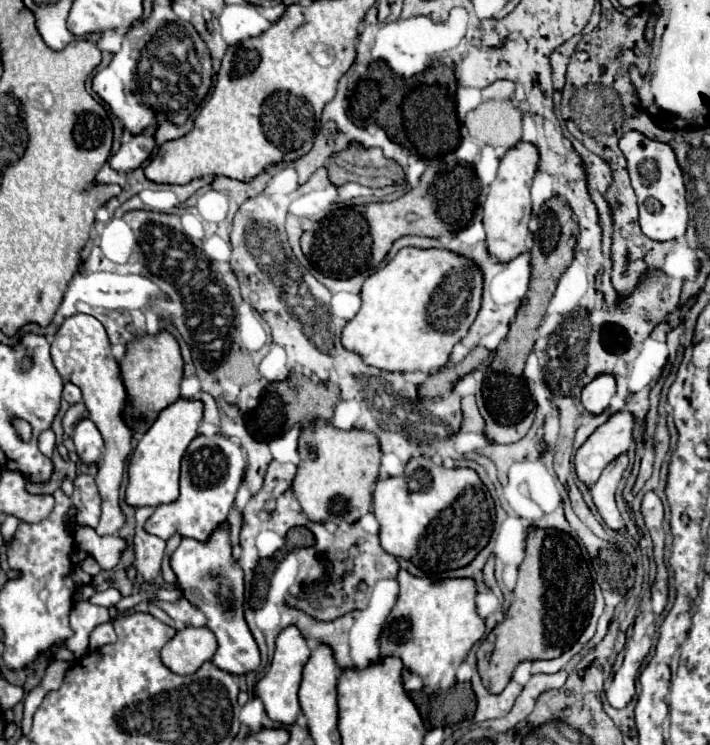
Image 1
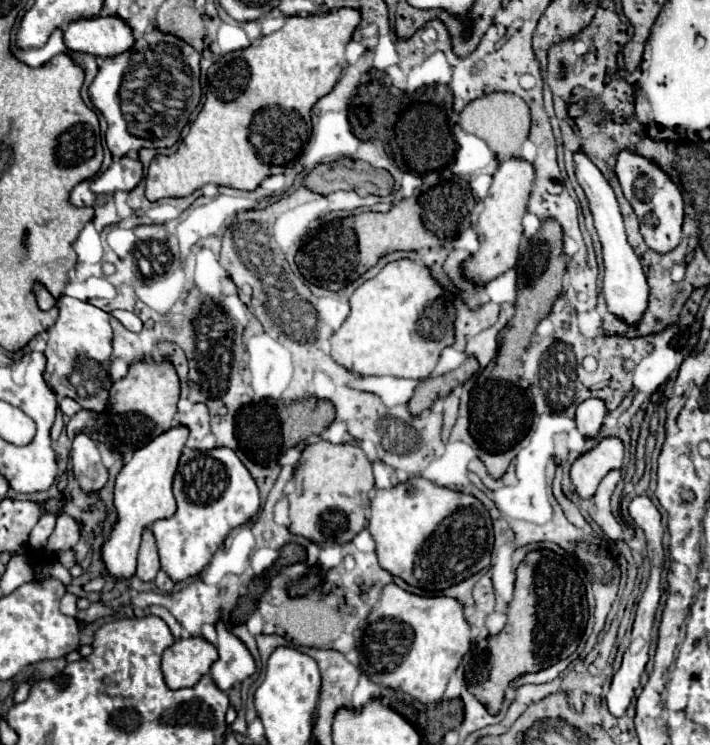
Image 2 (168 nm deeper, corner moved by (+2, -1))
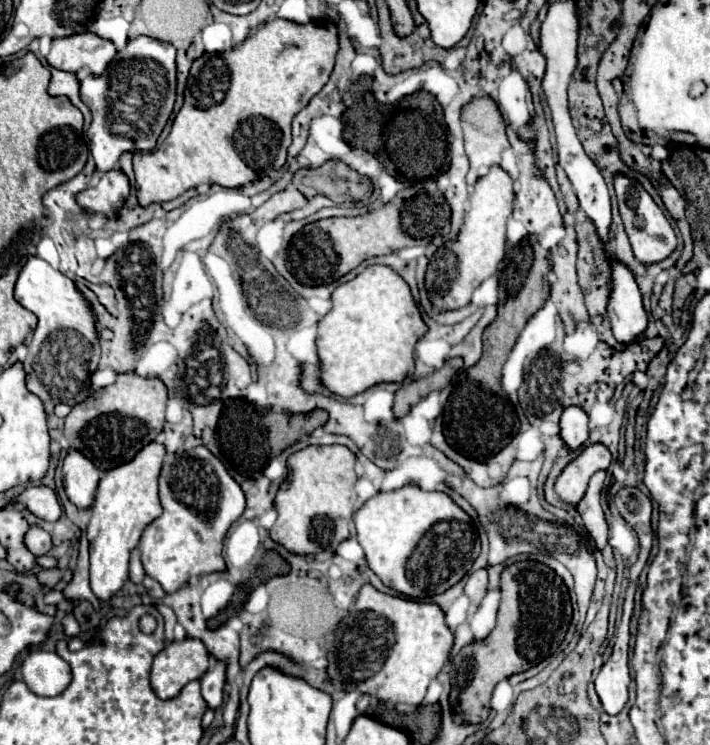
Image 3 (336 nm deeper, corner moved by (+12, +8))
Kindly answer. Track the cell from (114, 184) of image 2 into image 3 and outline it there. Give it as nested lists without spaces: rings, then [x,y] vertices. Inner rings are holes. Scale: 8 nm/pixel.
[[[110,169],[108,173],[100,173],[100,179],[94,187],[86,187],[76,195],[78,203],[96,213],[106,213],[108,217],[116,215],[130,193],[128,177],[122,169]]]

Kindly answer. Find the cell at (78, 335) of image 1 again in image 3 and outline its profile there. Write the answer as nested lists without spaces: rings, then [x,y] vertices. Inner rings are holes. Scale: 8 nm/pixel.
[[[30,257],[22,267],[14,291],[16,301],[32,311],[38,317],[34,329],[34,339],[30,341],[30,353],[26,357],[26,385],[28,389],[42,399],[47,415],[54,413],[56,403],[76,405],[90,395],[90,371],[88,363],[92,351],[98,351],[98,333],[96,333],[96,315],[88,309],[88,301],[76,289],[74,281],[64,277],[60,271],[52,269],[40,257]],[[82,361],[82,363],[78,363]],[[86,361],[86,363],[84,363]],[[86,371],[86,379],[84,373]]]

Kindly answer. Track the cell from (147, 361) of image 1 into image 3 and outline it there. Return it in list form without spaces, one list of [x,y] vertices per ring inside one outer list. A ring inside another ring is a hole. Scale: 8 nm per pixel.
[[[120,373],[112,385],[94,391],[94,401],[72,407],[70,415],[64,419],[64,437],[70,449],[84,453],[96,467],[108,471],[130,461],[144,445],[156,439],[164,425],[166,399],[168,391],[162,379]]]

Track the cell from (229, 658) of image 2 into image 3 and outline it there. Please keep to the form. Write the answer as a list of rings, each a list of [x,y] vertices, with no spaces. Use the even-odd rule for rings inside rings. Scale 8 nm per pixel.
[[[220,659],[220,661],[214,663],[212,669],[208,669],[200,677],[202,697],[206,699],[210,709],[216,709],[222,703],[222,689],[224,689],[224,683],[226,683],[226,665],[228,663],[224,659]]]

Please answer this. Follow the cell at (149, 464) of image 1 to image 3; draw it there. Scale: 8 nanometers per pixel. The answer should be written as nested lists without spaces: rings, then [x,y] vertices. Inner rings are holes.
[[[152,441],[140,449],[132,461],[106,471],[106,475],[100,479],[92,517],[86,529],[90,543],[90,587],[98,599],[108,599],[118,589],[122,589],[128,579],[130,551],[138,545],[144,527],[162,515],[158,475],[164,455],[164,445]]]

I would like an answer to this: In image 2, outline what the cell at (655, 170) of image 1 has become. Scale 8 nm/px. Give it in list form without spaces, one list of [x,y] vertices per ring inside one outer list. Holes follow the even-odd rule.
[[[628,150],[620,152],[618,156],[616,176],[620,180],[626,200],[630,202],[634,214],[638,216],[640,234],[646,246],[658,254],[668,254],[670,250],[674,250],[682,238],[682,218],[684,218],[684,202],[678,186],[656,164]]]

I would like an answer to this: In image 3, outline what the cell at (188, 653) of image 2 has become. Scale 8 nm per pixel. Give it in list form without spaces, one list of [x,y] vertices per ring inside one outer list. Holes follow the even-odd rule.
[[[186,637],[182,641],[166,643],[166,647],[154,657],[150,683],[160,699],[170,699],[178,691],[204,675],[210,659],[200,639]]]

